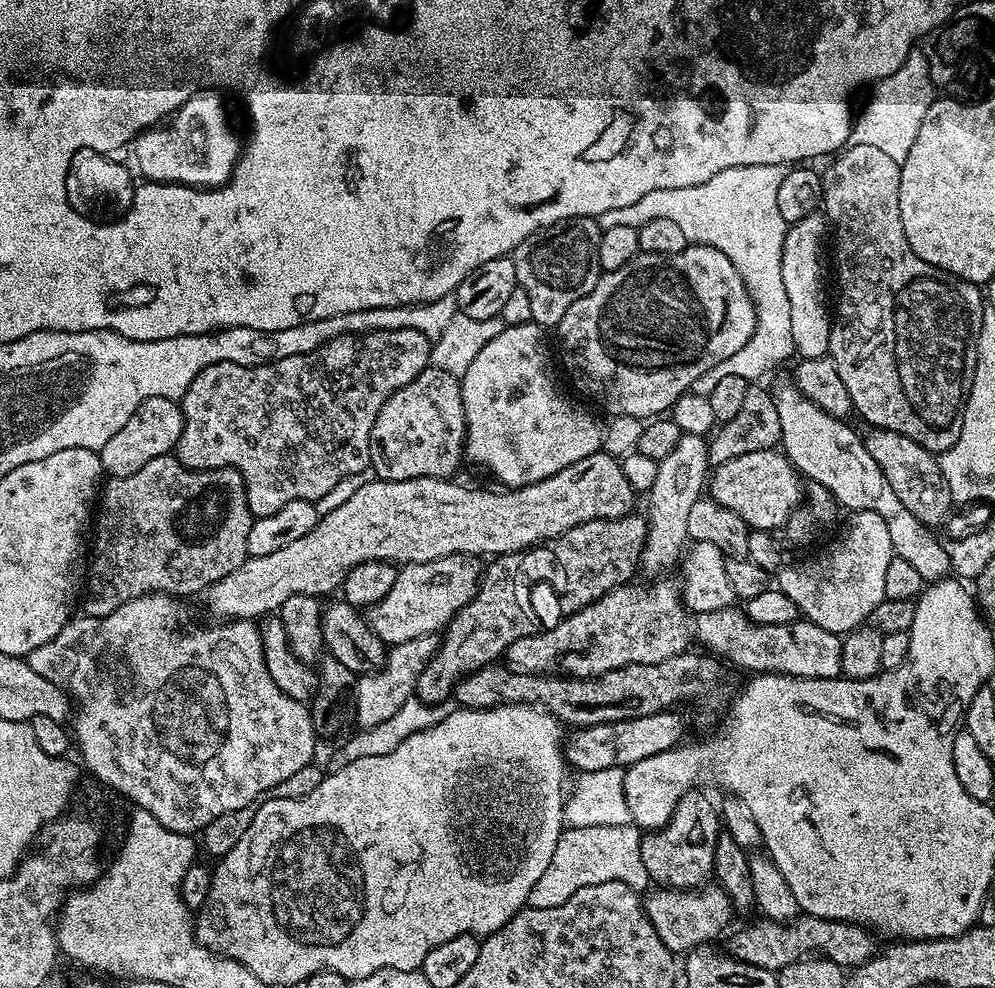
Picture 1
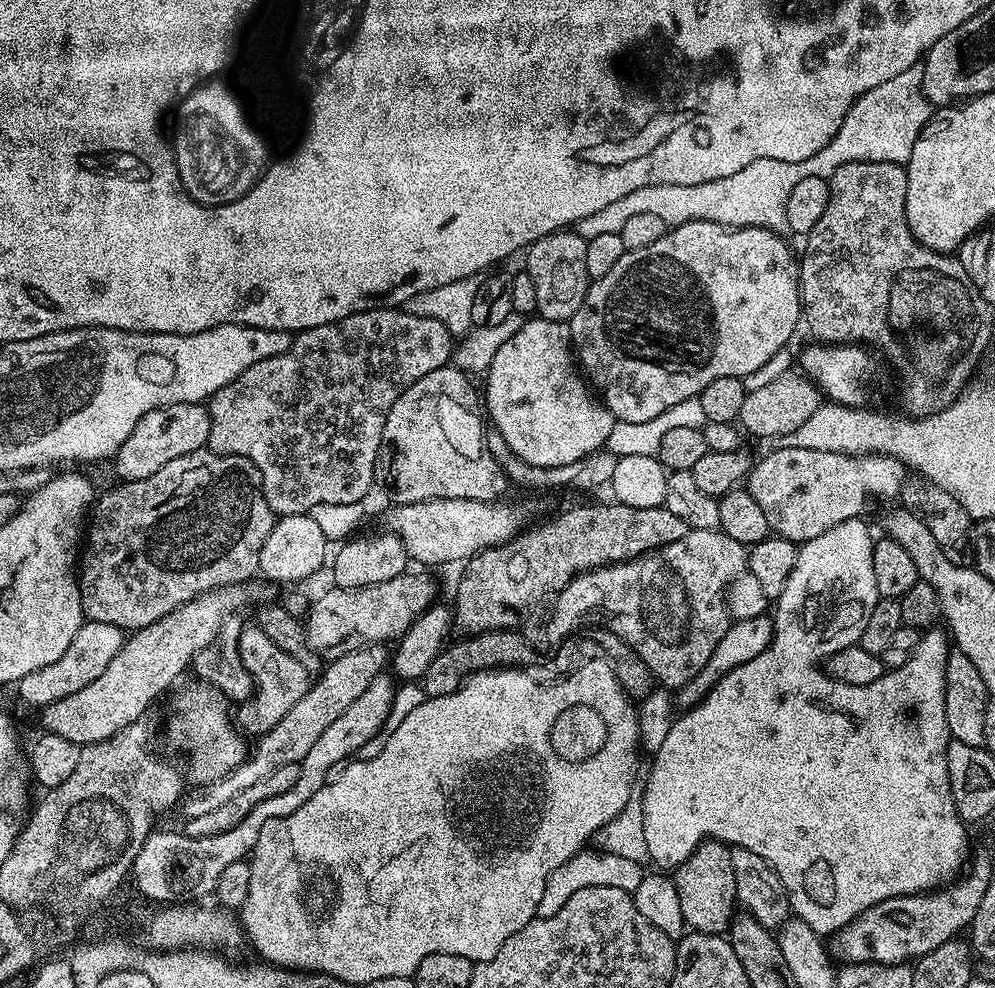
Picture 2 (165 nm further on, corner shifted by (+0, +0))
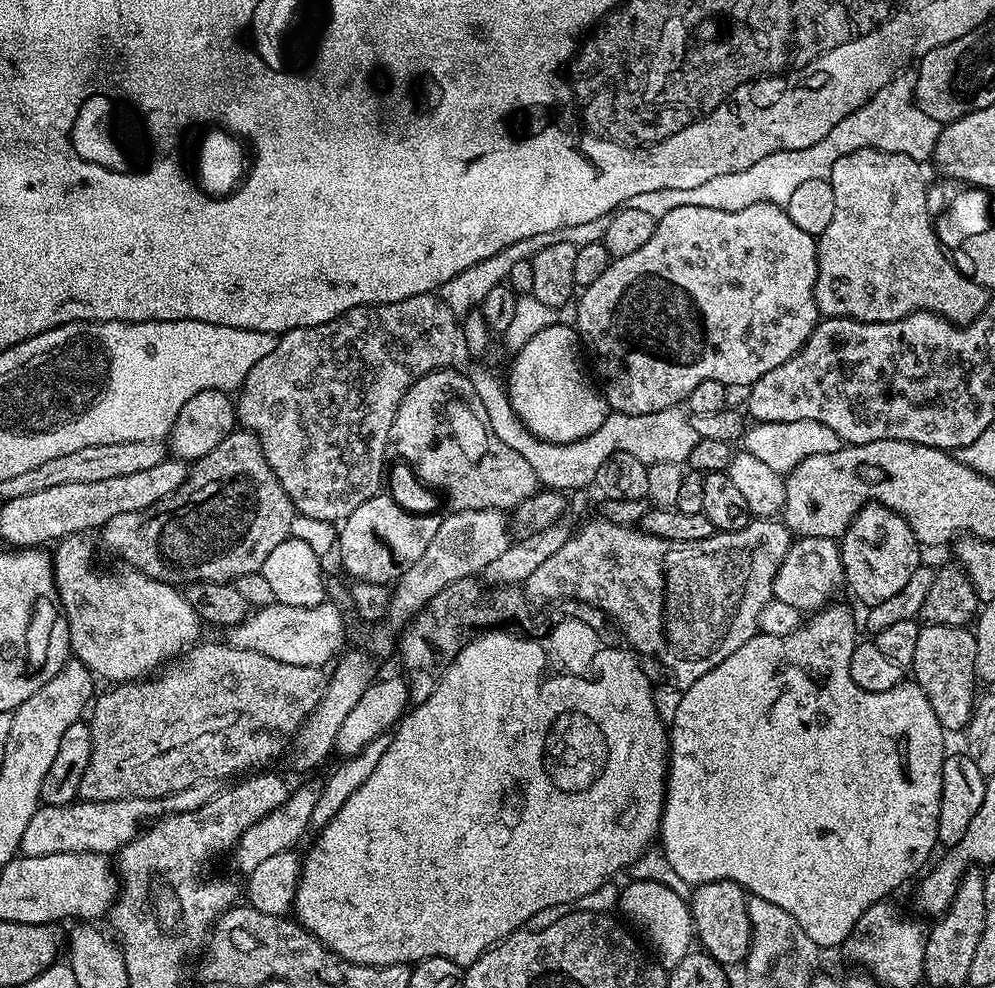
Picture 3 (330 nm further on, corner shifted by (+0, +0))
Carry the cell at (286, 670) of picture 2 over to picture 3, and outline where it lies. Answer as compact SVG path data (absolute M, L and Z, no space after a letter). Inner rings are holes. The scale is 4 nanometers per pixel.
M221 642L221 644L204 643L199 643L187 653L186 659L180 662L185 662L185 664L177 663L172 666L177 666L177 668L169 667L167 670L161 671L155 678L130 680L126 684L109 687L107 689L109 692L104 692L101 696L99 693L95 697L94 703L90 708L90 716L92 712L92 720L90 719L90 727L92 729L90 766L86 766L86 774L82 774L82 786L80 787L80 796L85 801L130 799L132 796L142 799L154 799L194 786L201 780L220 782L223 776L236 778L249 770L256 770L261 766L271 765L268 763L275 756L282 755L284 747L286 749L289 747L290 741L303 726L308 715L315 710L320 699L323 698L326 676L325 673L322 674L323 671L320 668L315 668L314 666L290 666L290 662L278 662L274 658L268 658L266 654L258 654L254 650L246 650L245 648L236 648L233 644L227 642Z

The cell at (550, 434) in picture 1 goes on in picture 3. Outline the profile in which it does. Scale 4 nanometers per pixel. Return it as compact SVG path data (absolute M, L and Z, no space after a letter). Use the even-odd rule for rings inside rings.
M557 322L546 326L546 330L538 330L526 346L515 349L513 356L516 357L506 377L508 398L518 418L537 439L550 443L578 442L606 421L610 413L608 401L603 391L592 385L593 377L584 373L580 334L571 323Z

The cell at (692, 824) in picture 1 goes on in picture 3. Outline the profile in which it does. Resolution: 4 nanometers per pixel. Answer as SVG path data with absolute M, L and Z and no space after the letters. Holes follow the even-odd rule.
M732 880L697 885L689 899L695 937L703 951L723 967L741 965L748 957L752 927L748 912L748 896L740 884Z

